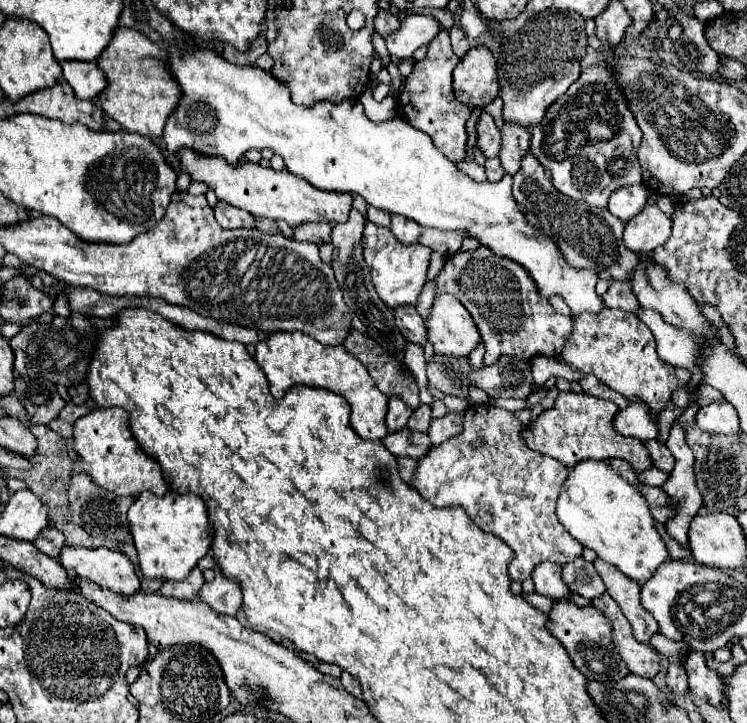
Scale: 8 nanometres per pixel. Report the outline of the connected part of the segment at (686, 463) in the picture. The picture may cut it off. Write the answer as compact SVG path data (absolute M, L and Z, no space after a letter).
M691 402L691 404L687 406L687 410L683 410L683 414L673 422L673 426L671 426L671 436L669 436L669 440L665 442L667 448L671 450L673 458L675 458L675 468L671 470L669 480L663 484L663 492L671 498L671 506L673 506L673 510L675 510L675 514L671 516L671 522L667 522L665 528L667 528L669 536L671 536L673 540L677 540L683 548L689 548L689 542L687 542L689 522L693 520L693 516L695 516L695 514L699 512L699 508L703 506L701 494L699 494L699 490L697 490L697 486L695 486L695 474L693 474L693 462L695 462L695 458L693 458L691 448L689 448L687 442L685 442L685 428L683 428L685 424L691 424L691 422L693 422L693 418L695 418L695 414L699 412L699 408L701 408L701 406L699 406L697 402Z

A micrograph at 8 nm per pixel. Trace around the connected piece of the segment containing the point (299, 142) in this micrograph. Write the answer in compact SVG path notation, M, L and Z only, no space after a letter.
M171 46L167 50L167 56L169 72L183 92L175 112L169 116L163 130L163 140L169 152L177 152L185 146L199 154L223 156L227 158L227 162L233 164L249 148L271 148L285 160L289 172L301 176L319 190L357 192L367 200L367 204L379 210L407 216L419 226L431 226L441 230L467 230L471 236L479 238L483 246L489 246L495 254L503 254L519 262L525 270L529 270L543 296L549 298L553 294L561 294L569 304L573 316L579 316L581 312L599 312L603 308L603 300L595 292L597 272L571 268L563 260L555 242L527 224L525 214L519 210L511 194L513 178L509 174L505 174L503 180L497 184L475 182L467 174L463 174L453 162L449 162L427 134L415 130L399 116L393 116L385 122L373 122L367 118L363 104L353 98L347 98L339 104L317 102L315 106L297 106L291 102L287 82L275 78L271 72L257 66L235 66L227 62L215 46Z

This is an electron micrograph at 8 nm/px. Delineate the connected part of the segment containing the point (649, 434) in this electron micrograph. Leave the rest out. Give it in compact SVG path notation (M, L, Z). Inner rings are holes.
M633 398L627 408L617 410L613 426L615 432L637 440L653 440L659 436L655 414L651 414L651 408L647 408L641 398Z

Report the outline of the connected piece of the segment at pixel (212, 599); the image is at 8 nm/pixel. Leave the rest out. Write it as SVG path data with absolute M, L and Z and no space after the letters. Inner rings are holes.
M217 574L213 582L207 582L197 596L201 602L211 606L221 614L237 614L241 608L241 590L233 580L227 580L223 574Z

